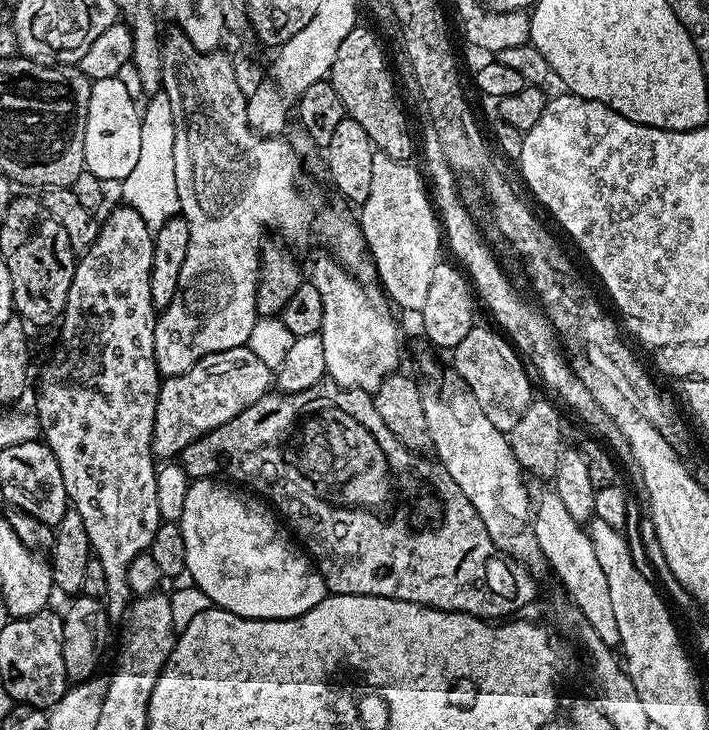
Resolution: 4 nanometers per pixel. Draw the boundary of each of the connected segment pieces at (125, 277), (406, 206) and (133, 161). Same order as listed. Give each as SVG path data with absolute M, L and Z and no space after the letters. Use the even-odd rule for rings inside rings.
M121 206L116 208L100 225L98 238L90 246L90 250L83 253L77 259L74 278L70 282L70 294L68 295L68 305L64 308L64 315L59 321L60 340L56 344L56 349L52 352L52 357L44 364L44 369L40 372L40 397L36 400L35 415L40 417L40 430L43 443L48 445L48 449L58 458L58 470L62 470L62 482L66 482L66 494L71 507L82 514L82 522L86 525L86 534L90 534L90 546L92 547L94 558L102 562L102 567L106 569L106 607L108 609L109 621L123 621L127 617L129 607L134 599L134 593L128 581L128 567L134 558L138 558L144 552L151 549L154 542L154 534L158 534L161 526L161 519L158 508L158 482L156 481L158 471L157 457L152 455L152 435L154 434L154 420L156 418L156 407L158 406L158 394L162 377L156 358L154 356L154 330L156 329L156 318L158 309L150 296L150 266L152 265L152 242L154 239L153 229L148 227L147 222L142 218L138 210Z
M377 152L374 166L370 170L370 198L359 205L358 223L364 236L367 255L376 263L376 272L384 286L387 299L397 309L405 308L408 312L423 313L426 306L426 294L430 291L430 282L434 279L434 266L441 263L442 225L438 213L430 199L425 177L415 168L415 163L395 160L386 154Z
M118 76L92 81L90 102L86 114L86 134L84 135L84 166L87 172L97 176L99 180L122 182L138 163L142 137L140 124L142 112L139 107L136 109L136 105L138 105L138 100L130 96L129 91L119 81Z

